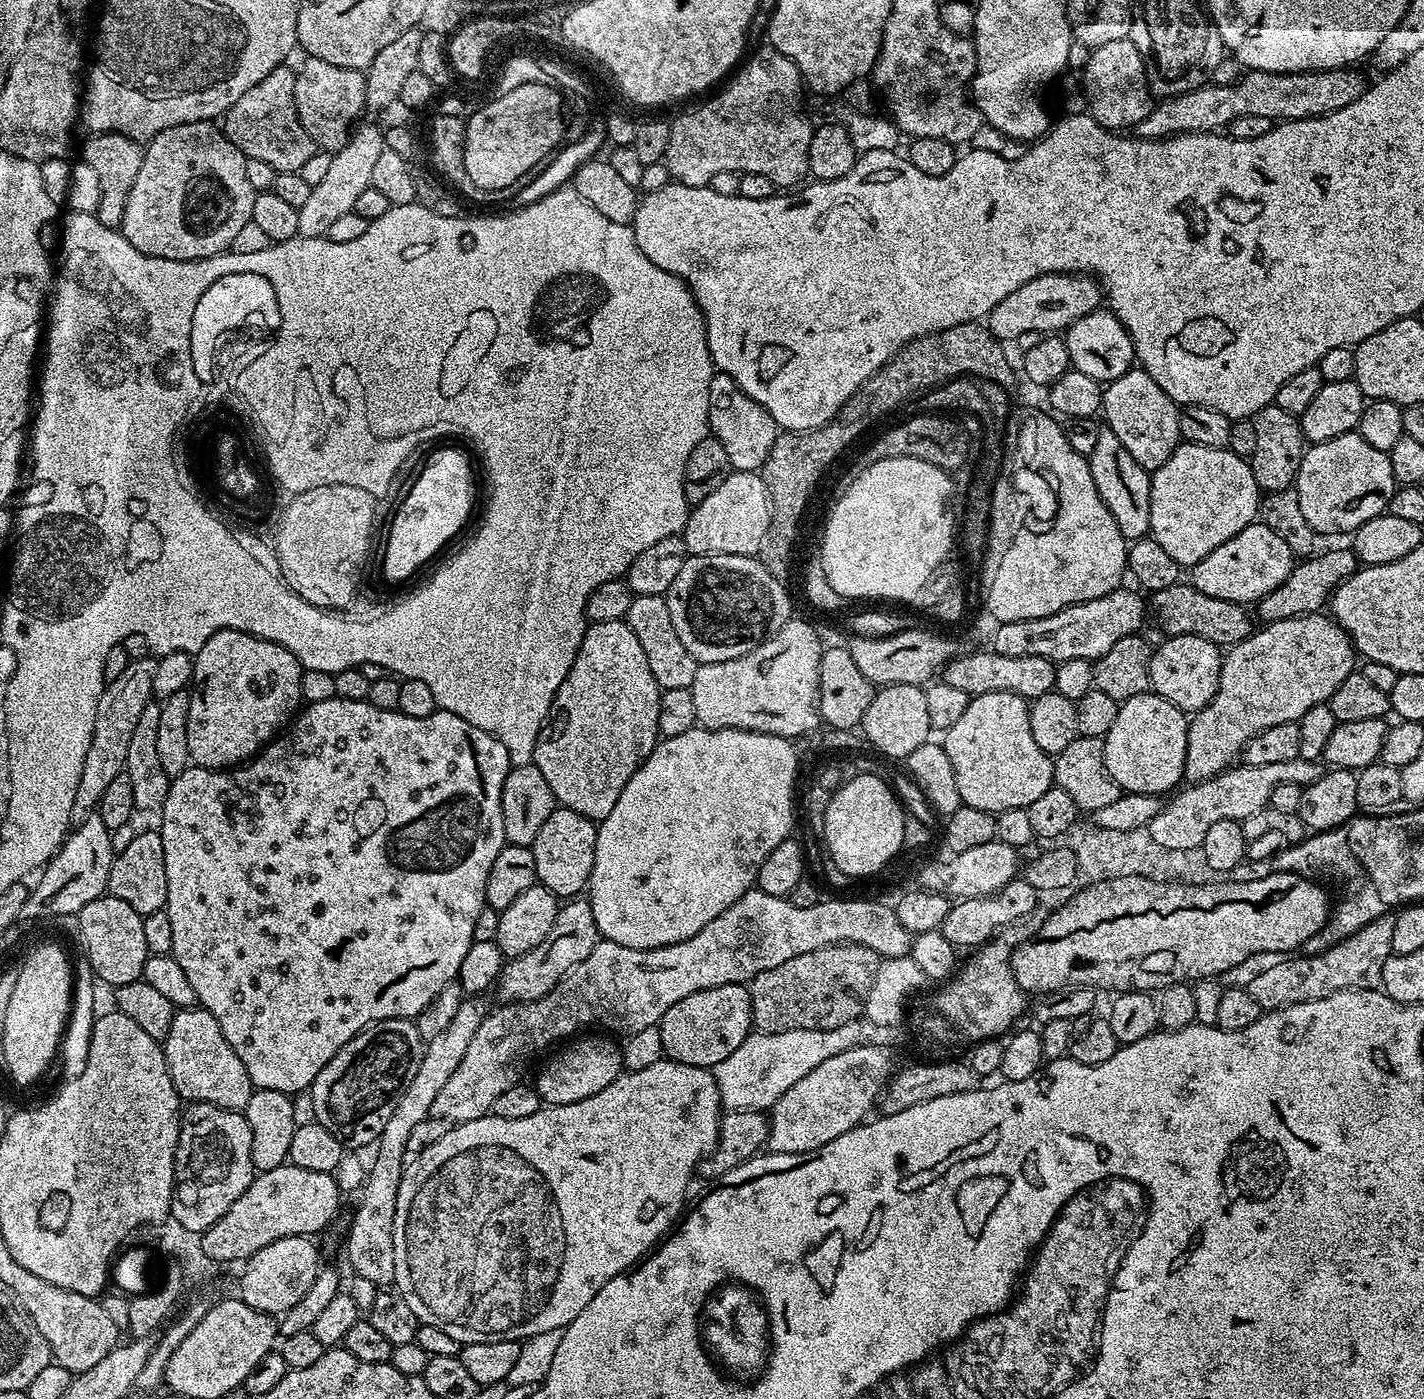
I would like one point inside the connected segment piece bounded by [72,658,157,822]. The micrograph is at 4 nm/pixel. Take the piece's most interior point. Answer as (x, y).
(118, 708)

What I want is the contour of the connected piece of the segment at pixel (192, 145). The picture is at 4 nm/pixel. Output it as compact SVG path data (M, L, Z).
M199 120L182 126L170 126L147 141L142 158L142 170L134 178L130 198L126 198L126 214L118 229L142 254L171 260L201 260L221 256L252 222L254 198L257 192L246 178L246 158L224 136L215 123Z

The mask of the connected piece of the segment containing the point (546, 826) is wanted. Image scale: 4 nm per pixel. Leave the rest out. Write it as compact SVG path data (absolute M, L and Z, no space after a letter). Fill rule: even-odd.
M557 807L542 822L538 838L530 846L534 854L536 879L542 887L558 898L576 898L588 887L588 879L594 870L597 825L569 808Z

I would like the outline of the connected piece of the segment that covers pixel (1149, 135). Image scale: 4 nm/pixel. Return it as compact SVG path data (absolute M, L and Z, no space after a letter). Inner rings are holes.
M1355 67L1331 68L1325 72L1245 71L1234 84L1207 83L1186 94L1161 99L1136 127L1145 140L1162 140L1179 132L1215 132L1227 129L1232 120L1244 115L1267 117L1274 122L1305 120L1324 116L1362 98L1370 80Z

